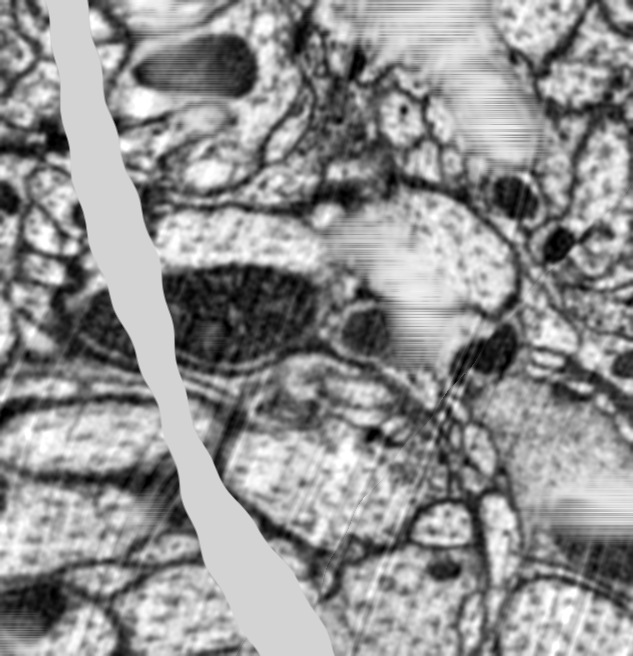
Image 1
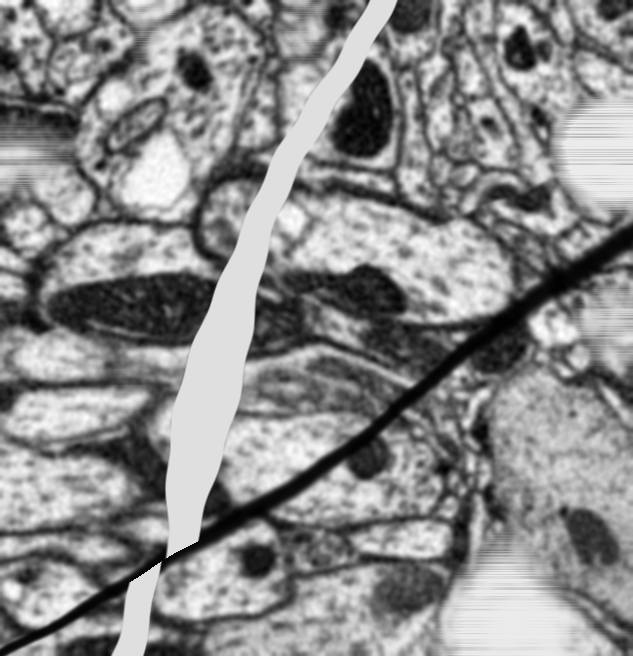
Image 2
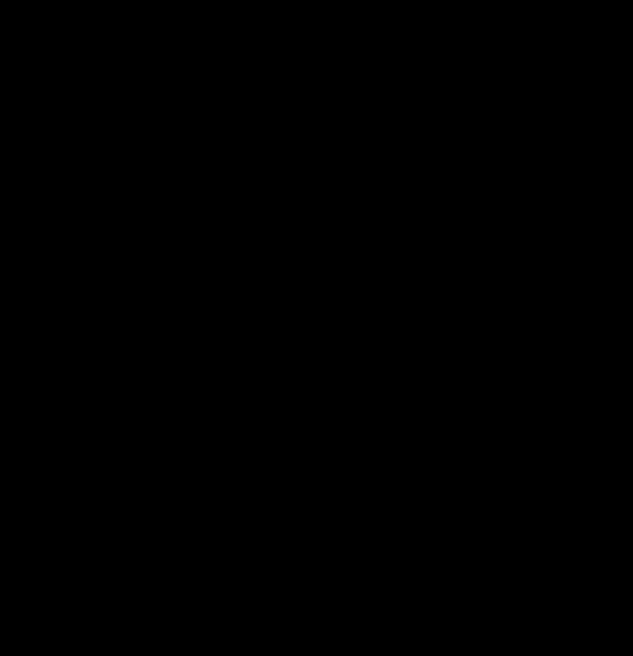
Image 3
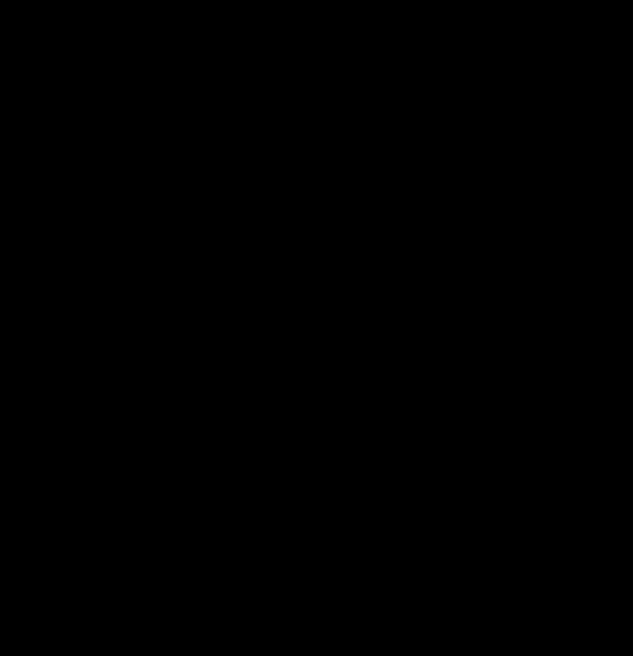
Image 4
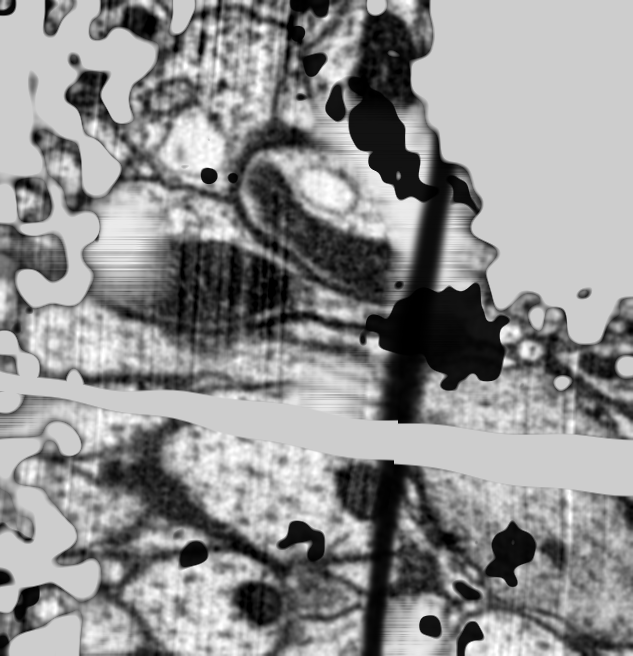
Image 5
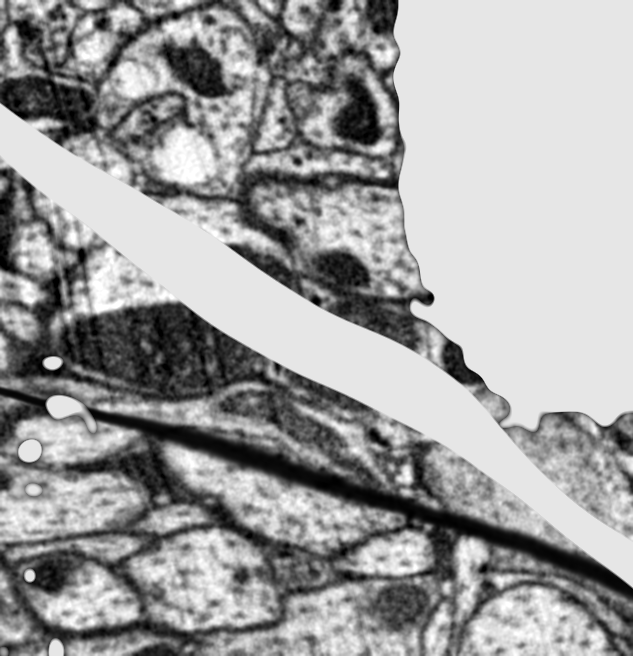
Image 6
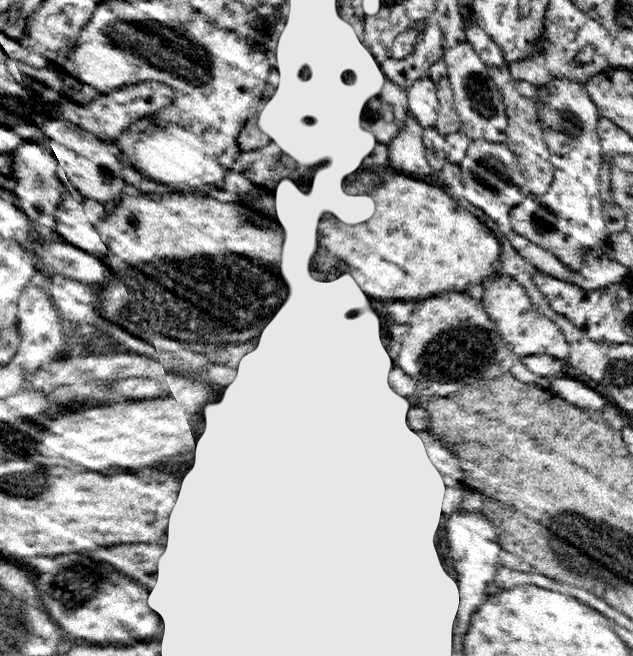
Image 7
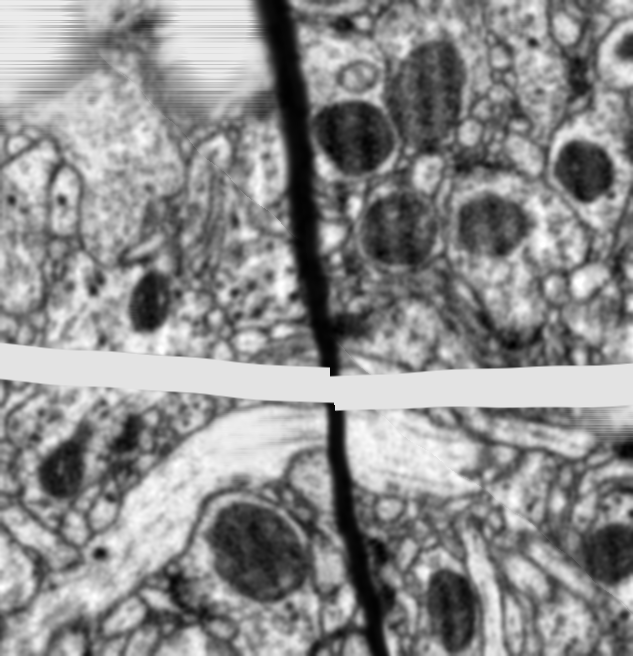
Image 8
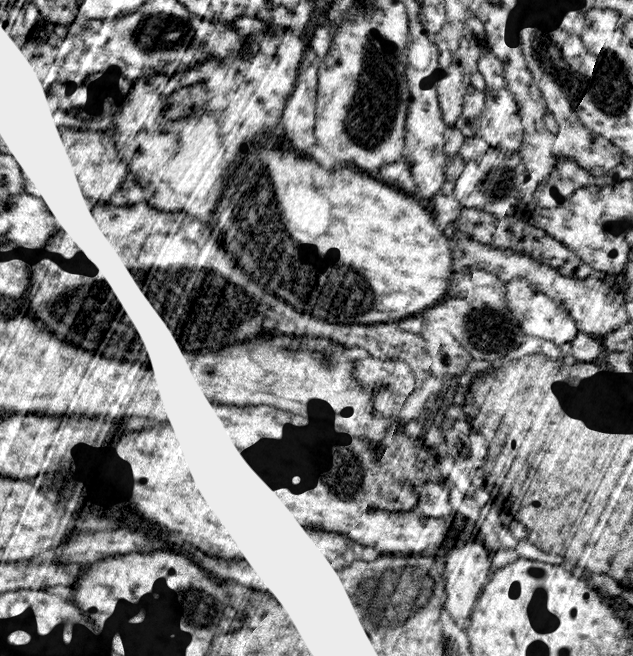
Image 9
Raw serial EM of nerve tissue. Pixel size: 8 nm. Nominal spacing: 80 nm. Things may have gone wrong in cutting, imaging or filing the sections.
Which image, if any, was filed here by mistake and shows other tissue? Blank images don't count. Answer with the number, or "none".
8

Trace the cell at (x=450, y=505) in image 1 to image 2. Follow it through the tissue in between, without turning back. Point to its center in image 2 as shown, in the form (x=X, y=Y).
(x=418, y=539)

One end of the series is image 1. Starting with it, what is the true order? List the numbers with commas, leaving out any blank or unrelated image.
1, 7, 6, 2, 5, 9

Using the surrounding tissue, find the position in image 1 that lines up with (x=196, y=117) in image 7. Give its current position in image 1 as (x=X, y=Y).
(x=239, y=130)

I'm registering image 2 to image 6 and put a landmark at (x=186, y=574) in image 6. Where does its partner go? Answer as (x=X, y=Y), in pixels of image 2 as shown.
(x=201, y=561)

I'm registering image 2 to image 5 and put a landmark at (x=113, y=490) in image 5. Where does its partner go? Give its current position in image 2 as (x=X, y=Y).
(x=78, y=472)

